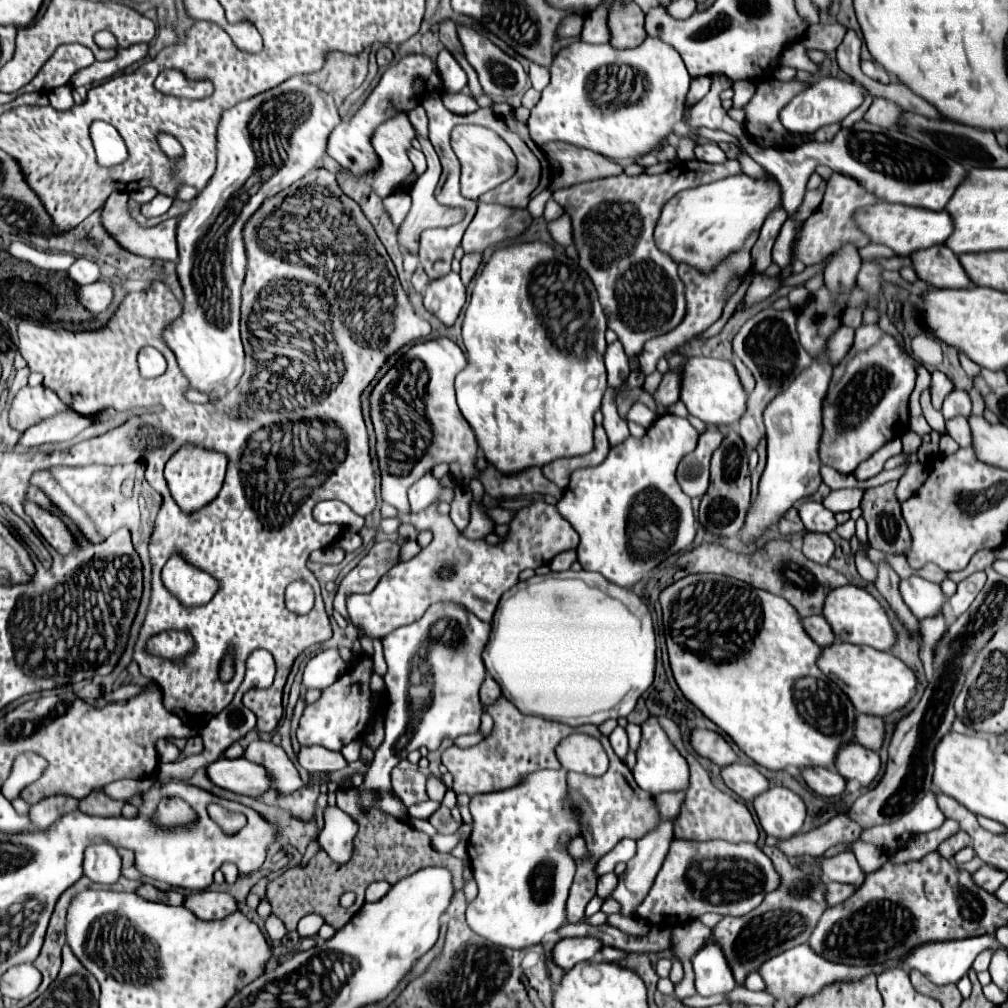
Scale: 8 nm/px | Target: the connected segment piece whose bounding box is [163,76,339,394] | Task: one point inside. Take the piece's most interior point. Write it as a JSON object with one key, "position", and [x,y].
{"position":[266,143]}

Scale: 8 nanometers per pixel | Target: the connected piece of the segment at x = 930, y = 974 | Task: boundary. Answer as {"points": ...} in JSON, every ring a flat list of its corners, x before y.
{"points":[[983,934,983,936,959,940,959,942,933,942,929,946,919,946,919,950,913,950,907,956,905,964,909,968,917,968,919,972,923,972,933,984,955,984,955,982,959,982,969,972,973,960,983,950,993,950,995,952,999,948,1003,948,1003,944,999,944,995,934]]}

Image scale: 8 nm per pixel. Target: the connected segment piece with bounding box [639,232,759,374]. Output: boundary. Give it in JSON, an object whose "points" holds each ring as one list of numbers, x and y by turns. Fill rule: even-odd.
{"points":[[751,232,751,234,747,236,745,244,743,244,743,250,739,250,739,252,731,254,727,260,723,260,723,262,717,266,717,270,711,272,709,276,703,276,703,272,699,272,697,268,693,270,689,264,679,264,679,276,681,276,681,280,685,282,685,288,687,288,687,314,685,314,683,322,681,322,675,330,663,334,663,336,657,336,657,338,653,338,653,340,649,340,649,342,645,344,643,352,639,354,641,370,643,370,645,374,651,374,651,372,655,370,655,364,657,364,659,358,663,358,665,354,677,350,679,346,687,344,689,340,697,338,697,336,703,334,713,322,717,322,717,320,721,318,721,312,723,312,723,306,725,306,725,284,727,284,729,276,737,276,737,278,743,280,745,274,753,268,751,258,749,258,749,250,751,250,753,244,757,242,757,238,759,238,759,232]]}

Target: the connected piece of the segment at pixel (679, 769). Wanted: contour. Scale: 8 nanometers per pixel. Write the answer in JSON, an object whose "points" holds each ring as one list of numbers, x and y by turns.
{"points":[[649,716,641,724,641,730,643,730,643,736,641,736,641,744,639,744,639,750,637,750,637,764,633,768,633,776,639,784,639,788,643,788,645,792,649,792,653,796,669,791,686,791,689,787,687,760,683,760,681,754,675,750,673,742,663,732,659,720,655,716]]}

